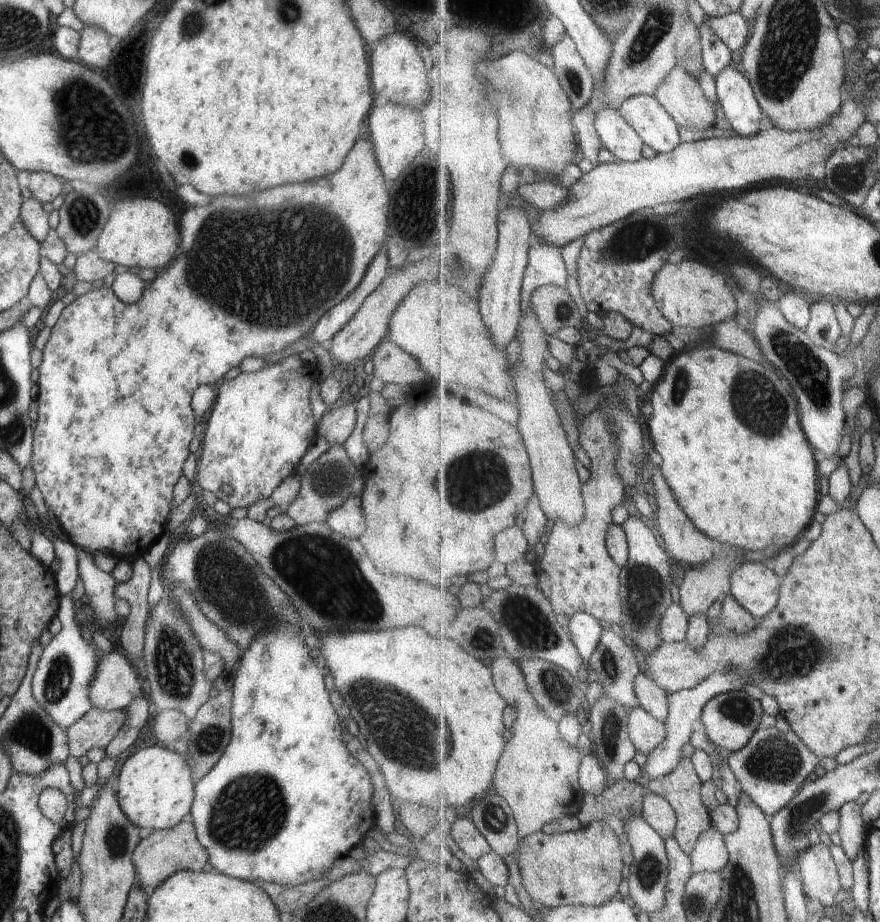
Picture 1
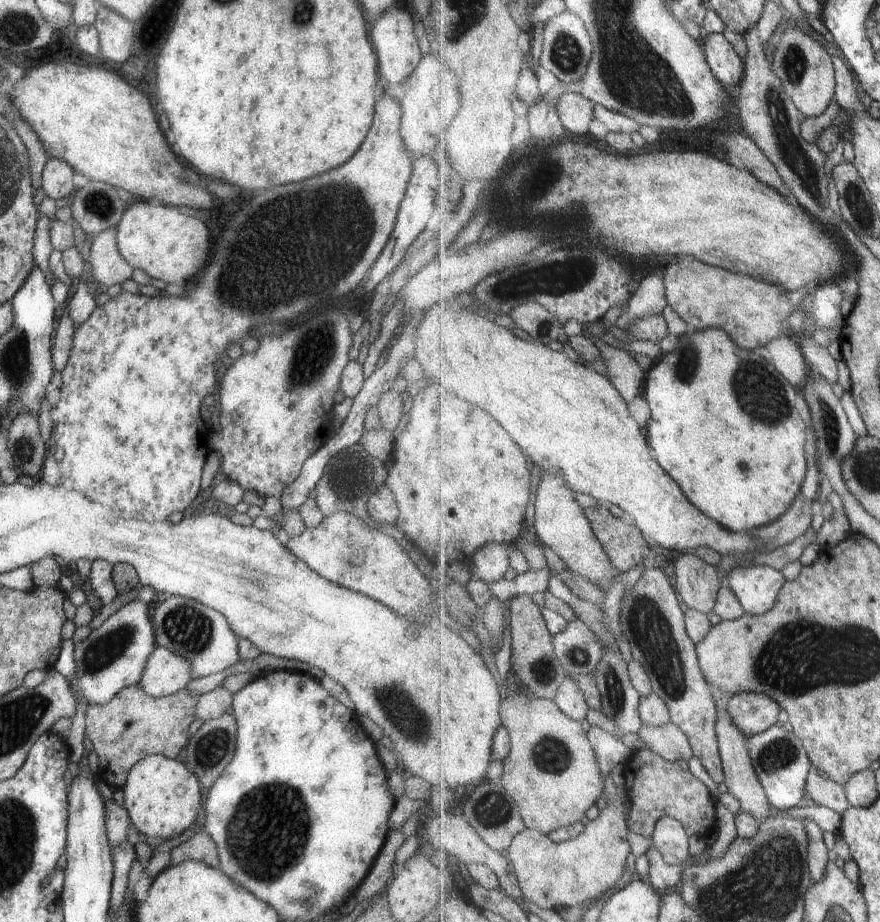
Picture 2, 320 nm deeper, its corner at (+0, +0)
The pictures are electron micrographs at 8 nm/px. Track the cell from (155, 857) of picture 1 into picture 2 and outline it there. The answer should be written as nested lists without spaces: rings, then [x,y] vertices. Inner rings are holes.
[[[202,828],[174,849],[171,849],[171,865],[186,860],[199,861],[208,867],[218,868],[219,859],[215,843],[210,840],[210,836]]]

